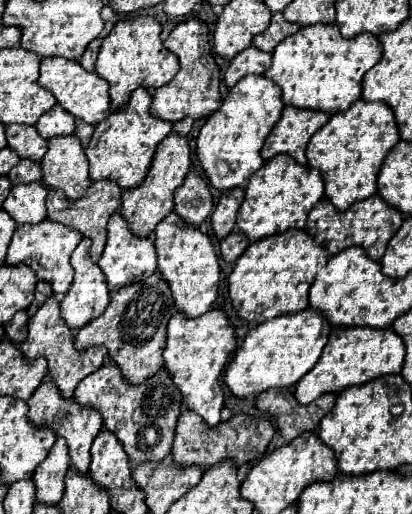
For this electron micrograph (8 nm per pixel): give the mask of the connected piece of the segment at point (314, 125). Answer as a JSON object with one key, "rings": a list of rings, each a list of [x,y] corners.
{"rings":[[[286,107],[282,111],[282,119],[270,131],[264,147],[262,157],[264,161],[272,159],[274,155],[286,153],[294,157],[300,165],[306,165],[306,147],[310,137],[326,125],[330,119],[324,111],[304,111],[296,107]]]}

